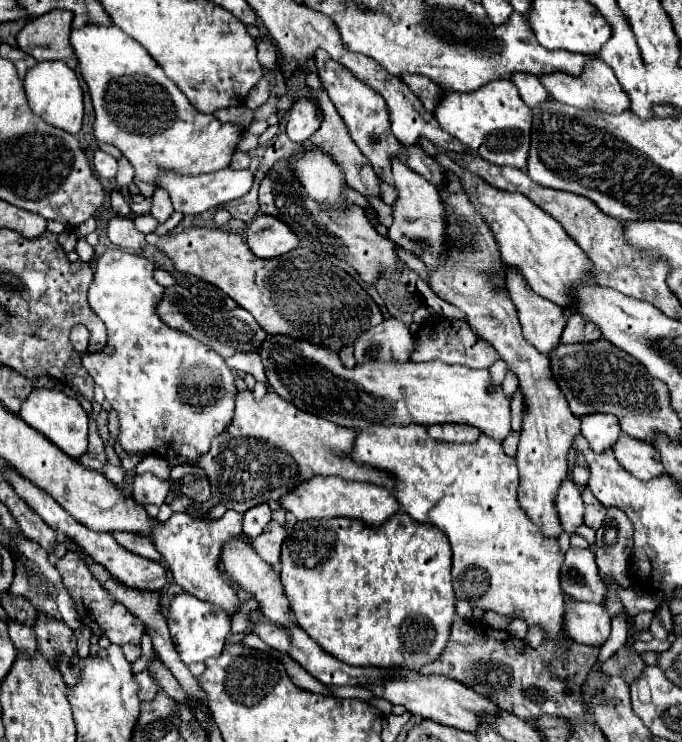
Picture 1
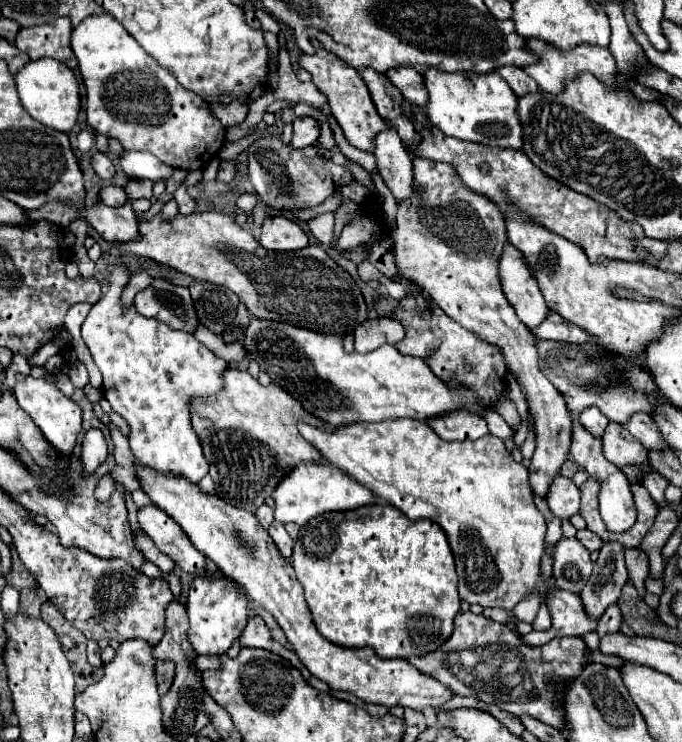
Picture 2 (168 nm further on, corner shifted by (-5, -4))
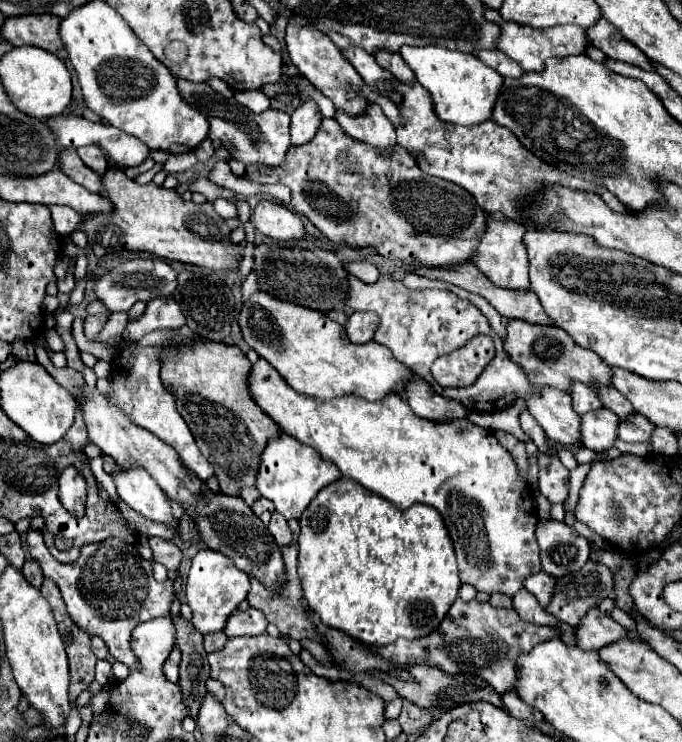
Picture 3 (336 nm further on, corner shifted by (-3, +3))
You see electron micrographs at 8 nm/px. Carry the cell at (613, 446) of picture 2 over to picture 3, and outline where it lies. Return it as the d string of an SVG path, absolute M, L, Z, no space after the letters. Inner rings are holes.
M599 408L599 410L593 410L591 414L583 414L581 428L579 428L583 446L595 452L613 448L617 440L617 434L615 434L617 424L619 424L619 416L611 414L611 410L607 408Z

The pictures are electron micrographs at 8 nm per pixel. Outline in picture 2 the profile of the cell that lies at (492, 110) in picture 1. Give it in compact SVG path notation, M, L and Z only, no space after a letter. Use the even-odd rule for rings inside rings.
M429 69L425 75L429 91L427 117L433 127L449 137L497 147L521 151L521 121L517 117L517 95L509 89L507 81L495 71L489 75L465 75L465 73L441 73Z

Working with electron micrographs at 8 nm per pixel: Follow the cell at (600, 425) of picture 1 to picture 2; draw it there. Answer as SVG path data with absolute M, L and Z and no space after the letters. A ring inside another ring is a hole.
M597 407L585 409L585 411L579 415L579 421L581 421L581 425L583 425L589 433L593 433L593 437L597 437L597 439L601 439L601 433L605 433L605 427L609 425L609 419L607 419Z

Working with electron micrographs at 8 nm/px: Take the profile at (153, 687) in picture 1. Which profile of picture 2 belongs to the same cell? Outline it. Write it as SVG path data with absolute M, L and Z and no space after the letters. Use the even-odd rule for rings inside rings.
M161 661L157 663L157 687L159 693L165 695L173 683L173 675L175 675L175 665L173 661Z

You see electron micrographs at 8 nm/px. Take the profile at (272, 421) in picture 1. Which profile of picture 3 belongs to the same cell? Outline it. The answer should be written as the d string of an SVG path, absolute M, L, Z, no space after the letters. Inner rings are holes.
M195 338L195 342L189 344L171 342L161 346L161 382L173 394L177 402L177 410L187 422L187 426L191 428L199 450L213 464L223 494L239 494L241 488L255 486L261 452L269 438L279 436L277 424L253 402L247 390L245 380L249 376L249 370L251 370L251 362L237 346L227 346L203 338Z

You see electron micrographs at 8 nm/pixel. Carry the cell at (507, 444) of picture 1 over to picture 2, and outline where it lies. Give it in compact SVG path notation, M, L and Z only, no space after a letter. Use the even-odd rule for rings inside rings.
M487 411L485 413L485 421L487 421L487 425L489 425L489 431L493 433L493 435L497 435L497 437L501 437L503 441L505 439L513 439L513 431L511 431L511 427L503 421L503 417L501 415L497 415L495 411Z

